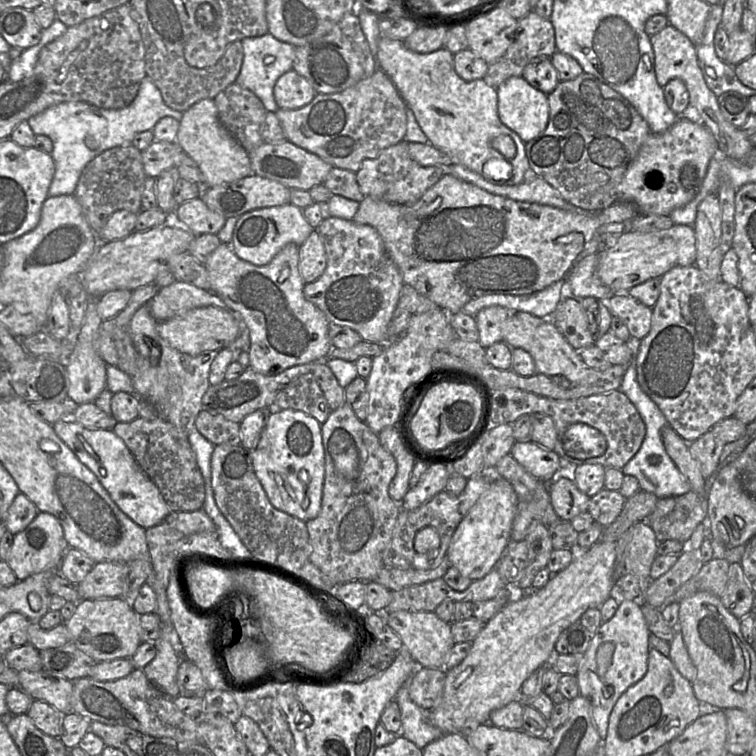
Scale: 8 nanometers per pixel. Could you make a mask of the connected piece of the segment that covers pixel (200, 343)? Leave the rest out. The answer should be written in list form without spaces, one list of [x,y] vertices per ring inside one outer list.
[[[214,306],[199,307],[189,310],[166,321],[157,323],[159,335],[177,350],[190,355],[199,355],[204,351],[220,350],[238,337],[240,319],[227,308]]]

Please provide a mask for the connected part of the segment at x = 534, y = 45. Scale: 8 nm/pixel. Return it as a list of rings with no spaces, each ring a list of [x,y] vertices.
[[[531,11],[518,20],[511,45],[502,57],[489,64],[483,79],[489,86],[497,88],[512,76],[522,76],[525,66],[533,58],[551,58],[556,51],[555,30],[550,19]]]

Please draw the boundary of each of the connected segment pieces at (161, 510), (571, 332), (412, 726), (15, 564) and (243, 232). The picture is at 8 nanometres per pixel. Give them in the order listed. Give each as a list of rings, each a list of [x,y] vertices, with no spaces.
[[[72,418],[61,419],[52,427],[76,457],[96,475],[121,511],[136,524],[148,529],[170,513],[158,487],[139,467],[124,441],[112,429],[86,428]]]
[[[573,297],[562,299],[550,316],[551,321],[575,350],[595,344],[580,299]]]
[[[410,678],[399,688],[395,701],[401,711],[401,732],[409,741],[423,749],[426,745],[443,736],[443,732],[434,726],[429,718],[430,710],[423,710],[409,696]]]
[[[38,512],[34,520],[21,532],[14,535],[14,541],[6,558],[6,563],[18,581],[48,569],[57,569],[69,548],[59,520],[52,514]]]
[[[290,202],[281,206],[255,209],[241,215],[234,227],[230,246],[240,259],[264,266],[287,244],[301,246],[313,230],[304,217],[303,210]]]

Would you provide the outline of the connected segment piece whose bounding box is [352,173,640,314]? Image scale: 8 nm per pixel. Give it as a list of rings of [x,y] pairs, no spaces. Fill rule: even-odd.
[[[445,173],[413,205],[399,205],[365,196],[352,220],[377,230],[405,284],[449,314],[454,314],[462,311],[471,299],[480,296],[527,295],[566,279],[585,244],[598,235],[601,226],[615,222],[628,223],[639,213],[634,203],[618,200],[600,211],[577,214],[549,205],[494,195]]]

